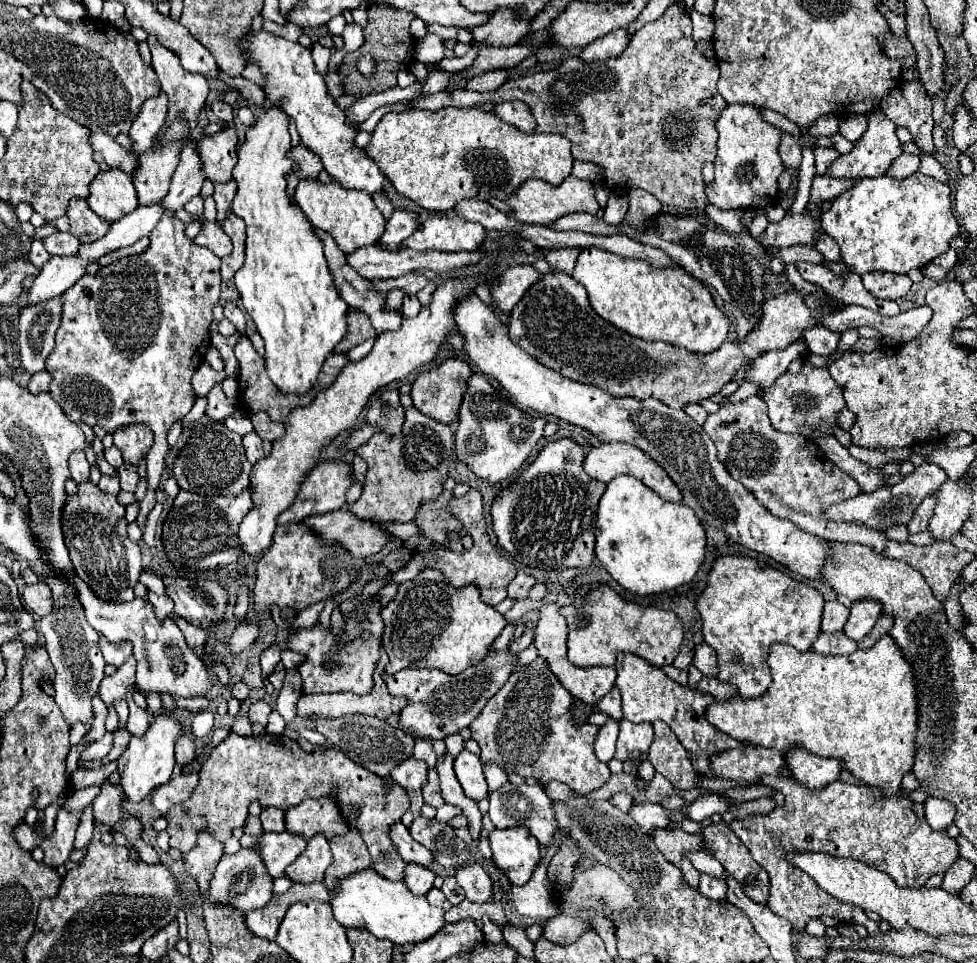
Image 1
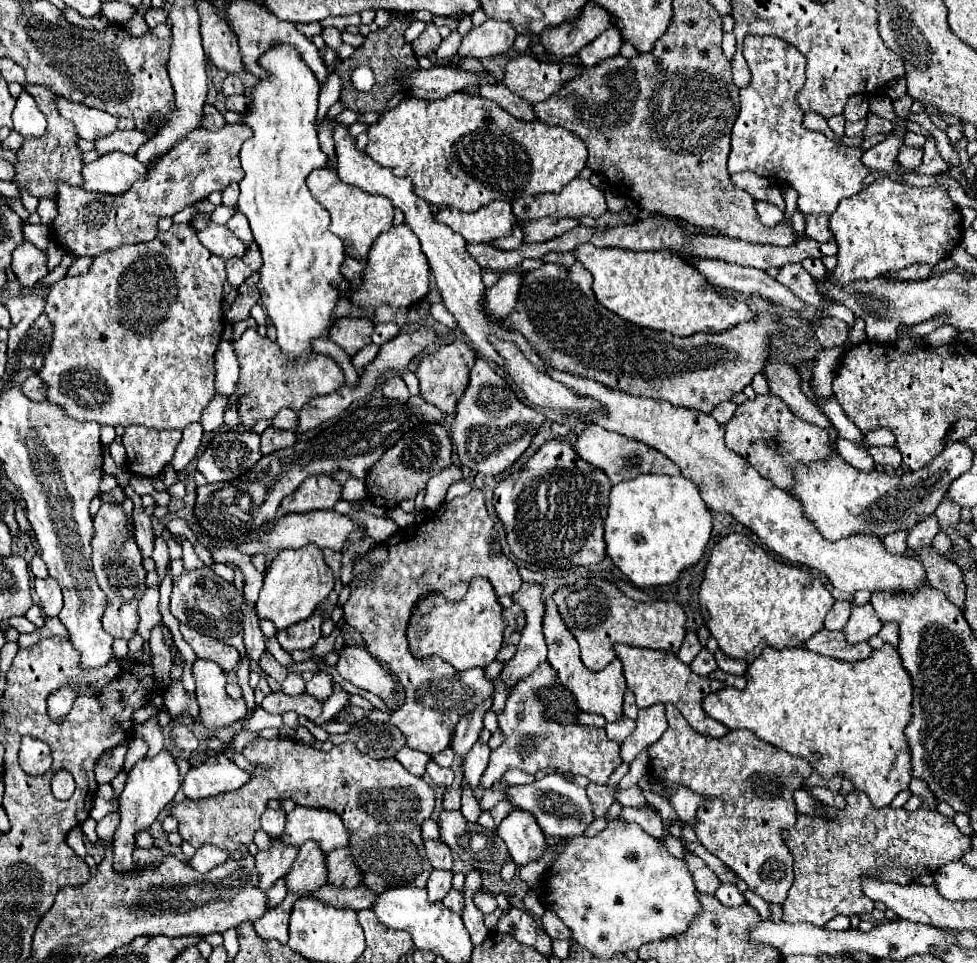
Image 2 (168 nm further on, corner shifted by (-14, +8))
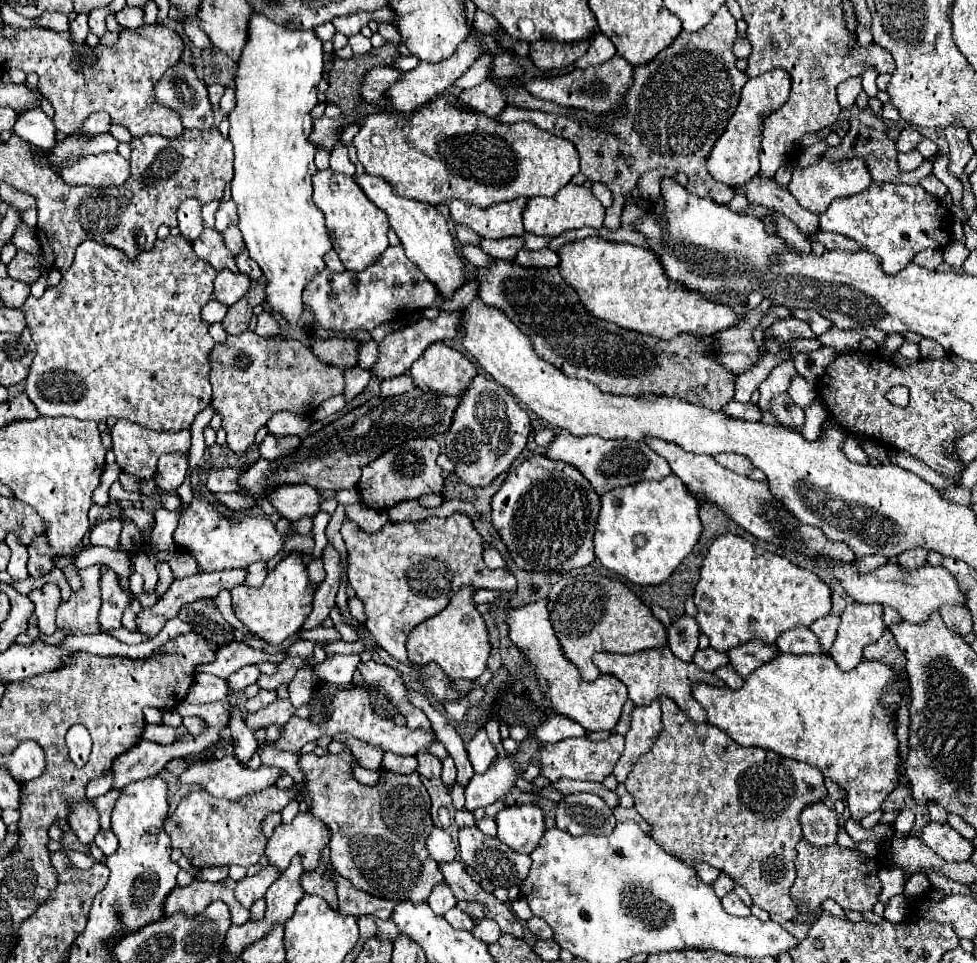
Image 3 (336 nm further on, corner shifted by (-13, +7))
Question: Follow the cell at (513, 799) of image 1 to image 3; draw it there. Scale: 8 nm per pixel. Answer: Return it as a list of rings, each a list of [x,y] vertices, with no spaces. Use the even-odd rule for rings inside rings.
[[[567,794],[555,804],[555,824],[571,836],[609,834],[615,816],[595,794]]]

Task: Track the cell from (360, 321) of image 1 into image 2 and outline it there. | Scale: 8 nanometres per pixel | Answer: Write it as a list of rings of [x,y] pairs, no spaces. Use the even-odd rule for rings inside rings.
[[[338,319],[330,327],[330,341],[334,341],[346,355],[356,355],[364,345],[370,343],[374,323],[368,319]]]

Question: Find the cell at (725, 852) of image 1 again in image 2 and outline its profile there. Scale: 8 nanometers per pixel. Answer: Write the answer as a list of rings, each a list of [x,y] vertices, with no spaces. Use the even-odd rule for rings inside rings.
[[[672,703],[666,705],[666,717],[668,729],[648,749],[648,773],[668,789],[680,785],[702,795],[704,803],[698,807],[694,823],[698,841],[732,867],[752,893],[782,905],[794,881],[794,859],[782,831],[788,821],[796,821],[794,791],[802,789],[812,767],[808,761],[760,741],[746,729],[728,731],[718,739],[700,735]]]

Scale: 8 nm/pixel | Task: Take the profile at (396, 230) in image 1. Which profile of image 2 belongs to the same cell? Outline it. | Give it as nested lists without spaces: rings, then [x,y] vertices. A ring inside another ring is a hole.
[[[400,225],[382,233],[378,241],[374,241],[366,259],[362,281],[358,285],[350,281],[346,295],[350,303],[356,307],[372,307],[372,309],[378,309],[382,305],[412,307],[414,303],[422,301],[422,297],[426,297],[428,281],[430,281],[430,267],[426,255],[420,249],[418,237],[406,225]]]

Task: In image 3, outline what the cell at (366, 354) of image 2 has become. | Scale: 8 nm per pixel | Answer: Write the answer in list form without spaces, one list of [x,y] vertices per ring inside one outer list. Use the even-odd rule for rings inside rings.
[[[353,366],[353,368],[347,368],[345,370],[345,398],[347,402],[351,402],[357,394],[361,394],[365,390],[365,386],[369,384],[369,378],[371,378],[371,372],[367,368],[361,368],[361,366]]]

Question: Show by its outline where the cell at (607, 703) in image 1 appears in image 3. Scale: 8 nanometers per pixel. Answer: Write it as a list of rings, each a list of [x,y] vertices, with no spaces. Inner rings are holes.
[[[627,700],[625,702],[625,706],[623,706],[623,714],[621,714],[621,718],[619,718],[619,722],[617,722],[617,726],[613,728],[613,732],[617,732],[617,734],[627,734],[627,730],[629,730],[629,726],[631,726],[631,710],[633,710],[633,702],[631,700]]]

